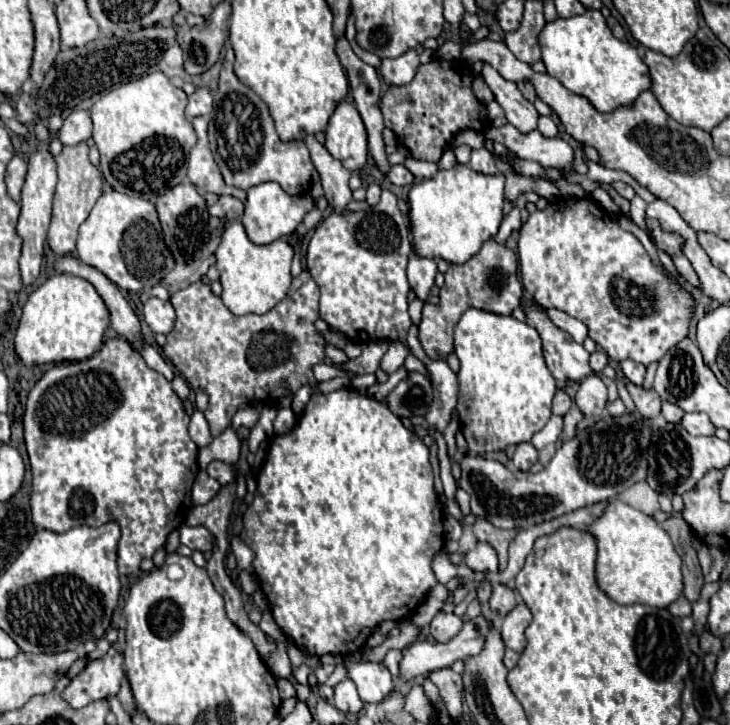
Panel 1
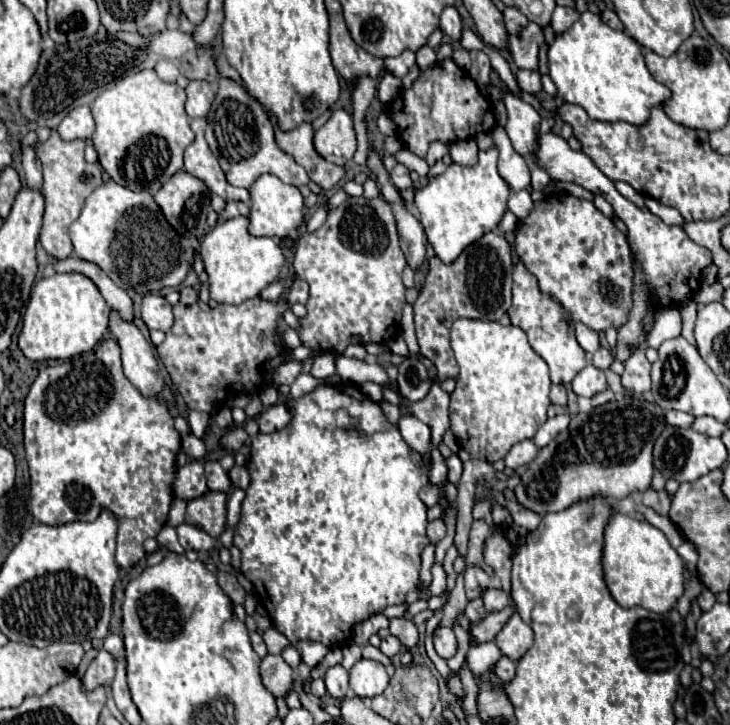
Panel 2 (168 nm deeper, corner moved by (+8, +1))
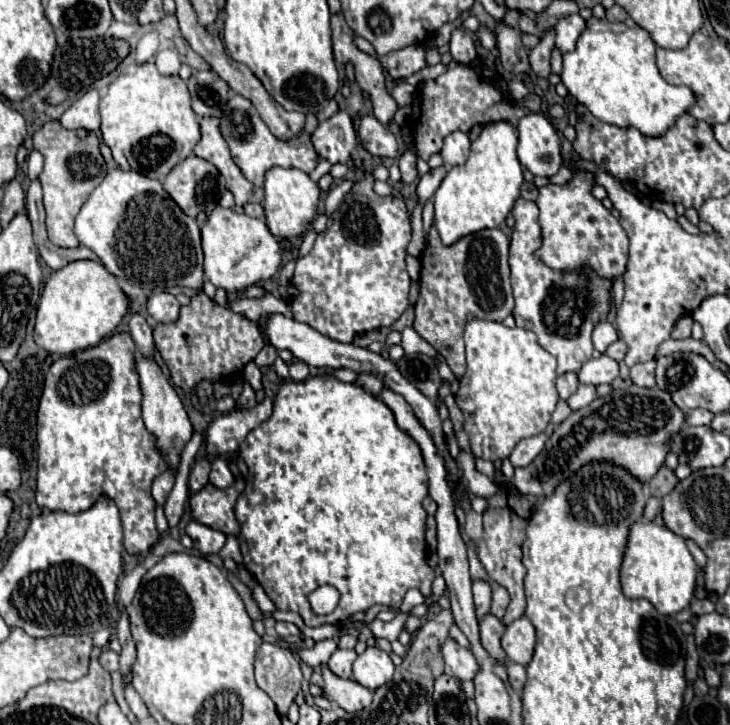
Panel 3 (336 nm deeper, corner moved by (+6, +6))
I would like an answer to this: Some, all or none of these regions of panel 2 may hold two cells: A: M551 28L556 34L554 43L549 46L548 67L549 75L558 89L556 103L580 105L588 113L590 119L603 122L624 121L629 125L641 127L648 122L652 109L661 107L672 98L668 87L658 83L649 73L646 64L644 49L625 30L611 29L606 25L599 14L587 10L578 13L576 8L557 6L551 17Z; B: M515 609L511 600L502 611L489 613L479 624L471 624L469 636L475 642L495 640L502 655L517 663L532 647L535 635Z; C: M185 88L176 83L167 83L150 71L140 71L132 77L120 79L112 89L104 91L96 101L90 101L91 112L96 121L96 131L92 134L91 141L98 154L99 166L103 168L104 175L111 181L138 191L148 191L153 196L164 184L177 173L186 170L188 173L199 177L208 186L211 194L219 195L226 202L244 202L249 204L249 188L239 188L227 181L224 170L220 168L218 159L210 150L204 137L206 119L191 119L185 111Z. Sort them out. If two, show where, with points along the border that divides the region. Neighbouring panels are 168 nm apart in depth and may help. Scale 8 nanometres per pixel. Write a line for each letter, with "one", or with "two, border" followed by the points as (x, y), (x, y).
A: two, border (581, 14), (566, 32), (556, 35)
B: two, border (514, 611), (495, 635), (495, 639)
C: two, border (190, 121), (189, 125), (194, 133), (194, 137), (183, 151), (183, 169)

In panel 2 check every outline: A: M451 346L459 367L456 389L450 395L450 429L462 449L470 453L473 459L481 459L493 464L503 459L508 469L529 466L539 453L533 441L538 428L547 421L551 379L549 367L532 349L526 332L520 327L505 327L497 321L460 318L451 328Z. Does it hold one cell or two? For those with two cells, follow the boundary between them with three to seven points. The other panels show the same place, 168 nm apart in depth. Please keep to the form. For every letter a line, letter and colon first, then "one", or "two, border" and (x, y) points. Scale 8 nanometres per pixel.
A: two, border (532, 440), (526, 438), (516, 442), (503, 459)

